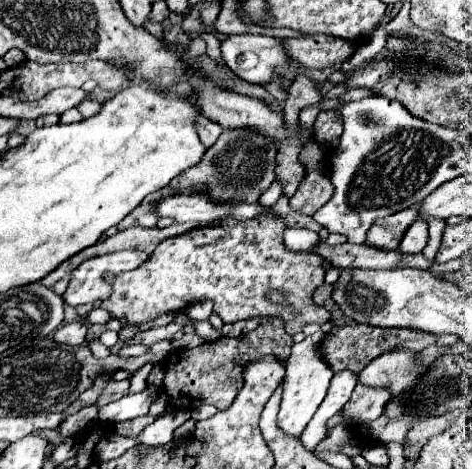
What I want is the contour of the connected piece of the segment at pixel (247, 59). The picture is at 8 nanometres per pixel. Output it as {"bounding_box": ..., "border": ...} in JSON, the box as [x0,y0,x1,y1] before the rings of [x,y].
{"bounding_box":[222,35,290,85],"border":[[[230,35],[222,41],[222,59],[230,67],[234,75],[238,75],[242,81],[252,85],[268,85],[274,77],[284,77],[290,69],[290,57],[282,47],[282,39],[270,37],[270,35]]]}

